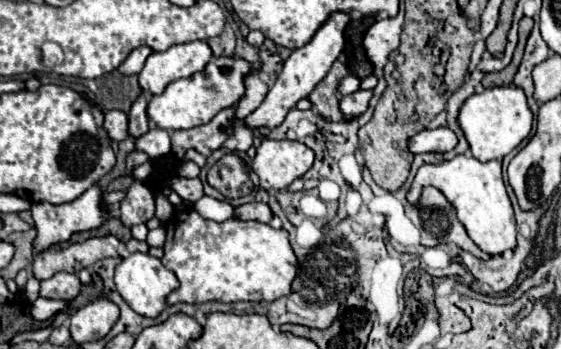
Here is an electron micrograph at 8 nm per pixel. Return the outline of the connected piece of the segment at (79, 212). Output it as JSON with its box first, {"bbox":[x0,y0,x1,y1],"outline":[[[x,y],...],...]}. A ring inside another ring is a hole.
{"bbox":[32,187,106,253],"outline":[[[90,187],[88,191],[84,191],[84,195],[80,195],[78,199],[74,199],[72,203],[62,203],[62,205],[52,205],[52,203],[32,203],[32,217],[36,223],[36,253],[50,249],[52,245],[60,243],[60,241],[68,241],[74,233],[80,231],[90,231],[100,227],[106,221],[106,213],[102,211],[102,191],[100,187]]]}

